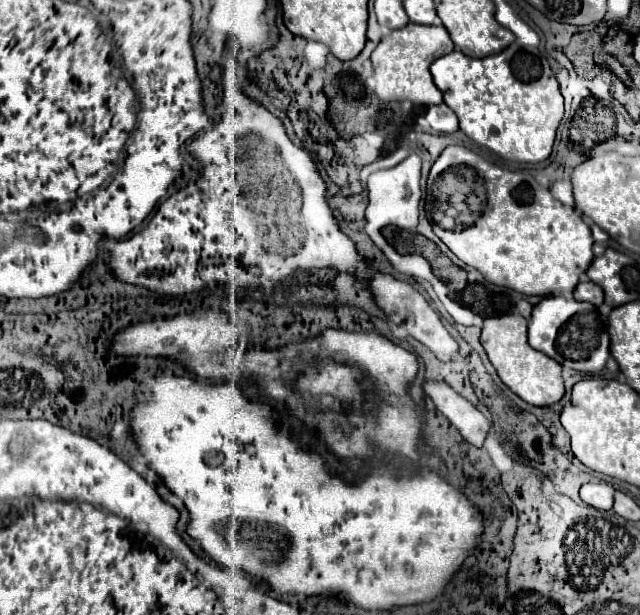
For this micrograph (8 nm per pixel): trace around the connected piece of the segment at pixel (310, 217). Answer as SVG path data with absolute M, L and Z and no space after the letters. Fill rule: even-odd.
M228 66L220 120L186 145L184 159L190 166L192 179L198 180L168 196L146 228L130 238L106 242L108 270L124 284L144 286L152 292L168 296L198 292L208 284L226 284L230 288L254 286L274 292L294 268L330 268L336 272L346 272L356 276L356 280L370 290L376 306L380 306L394 324L404 326L412 338L426 344L442 362L450 360L452 352L458 350L458 344L446 332L438 314L408 282L374 270L370 262L356 250L354 240L342 232L328 206L326 182L322 180L314 154L292 144L282 120L268 112L260 102L248 98L238 86L234 72L234 66ZM192 158L200 162L199 172L194 172ZM202 180L210 180L210 188L202 188Z

